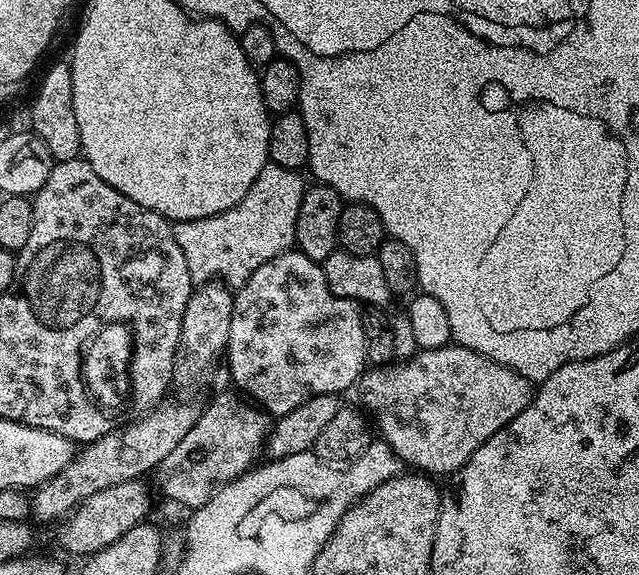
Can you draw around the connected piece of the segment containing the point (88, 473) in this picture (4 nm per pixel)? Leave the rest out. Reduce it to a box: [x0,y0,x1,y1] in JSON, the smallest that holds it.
[31,401,199,523]

